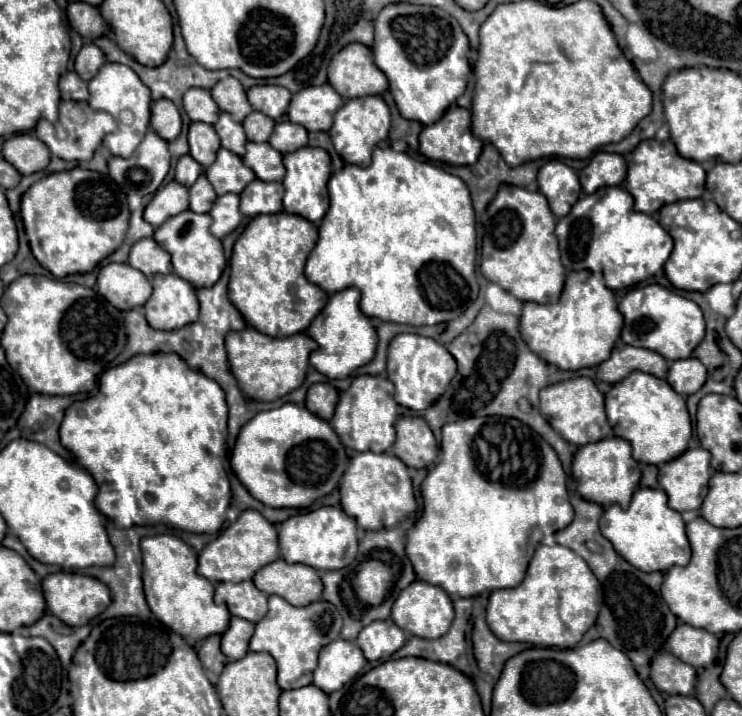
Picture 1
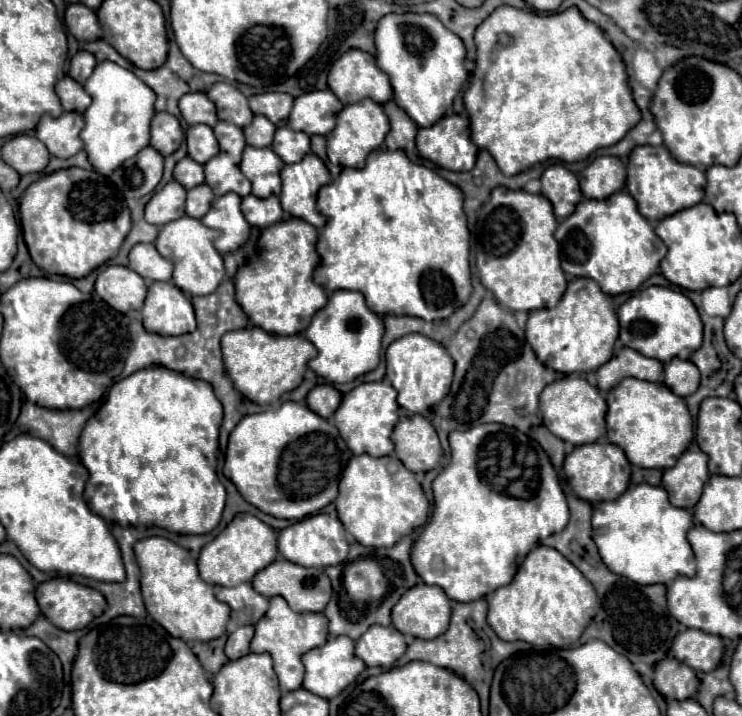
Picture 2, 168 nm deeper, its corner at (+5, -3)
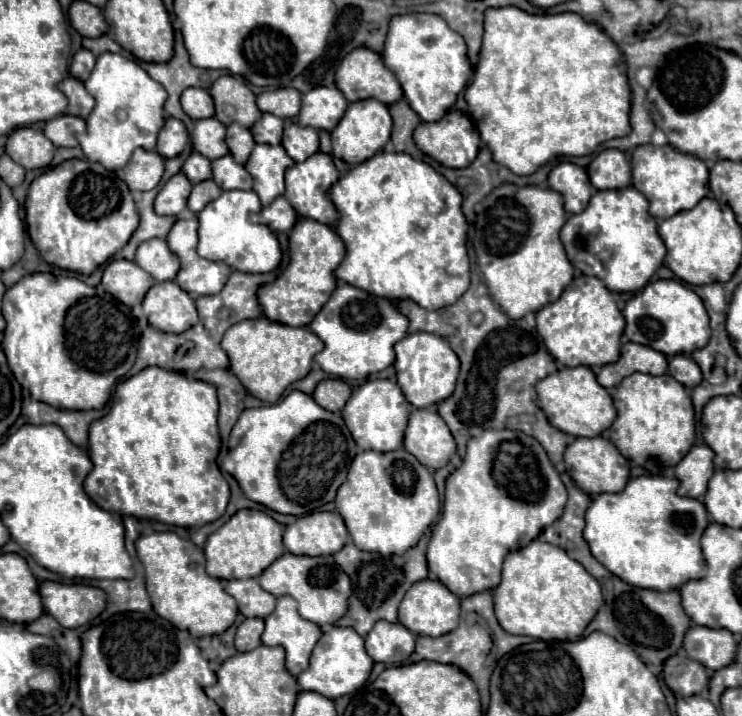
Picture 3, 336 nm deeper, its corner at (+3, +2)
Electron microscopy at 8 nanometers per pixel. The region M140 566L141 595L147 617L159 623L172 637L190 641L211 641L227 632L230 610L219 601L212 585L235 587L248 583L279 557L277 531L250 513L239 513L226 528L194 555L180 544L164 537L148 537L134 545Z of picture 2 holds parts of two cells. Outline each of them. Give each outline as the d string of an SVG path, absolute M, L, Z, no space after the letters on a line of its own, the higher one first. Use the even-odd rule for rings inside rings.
M239 513L226 528L204 545L196 555L200 578L210 585L235 587L248 583L258 571L262 571L279 557L277 531L250 513Z
M160 536L137 541L134 553L140 566L139 582L147 617L159 623L172 637L186 643L211 641L227 632L229 606L219 601L212 585L200 578L194 553Z

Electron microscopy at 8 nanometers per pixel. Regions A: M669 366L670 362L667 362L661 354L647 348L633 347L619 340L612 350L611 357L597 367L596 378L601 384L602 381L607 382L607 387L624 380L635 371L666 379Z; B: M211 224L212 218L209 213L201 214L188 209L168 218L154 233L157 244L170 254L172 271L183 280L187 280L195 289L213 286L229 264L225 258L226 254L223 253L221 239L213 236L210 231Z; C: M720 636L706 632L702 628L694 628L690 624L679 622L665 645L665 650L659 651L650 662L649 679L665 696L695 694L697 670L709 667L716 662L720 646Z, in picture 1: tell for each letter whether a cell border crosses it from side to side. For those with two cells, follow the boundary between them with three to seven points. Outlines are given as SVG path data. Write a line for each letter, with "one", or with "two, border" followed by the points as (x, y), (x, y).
A: one
B: one
C: two, border (665, 650), (670, 651), (682, 661), (689, 663), (696, 670)

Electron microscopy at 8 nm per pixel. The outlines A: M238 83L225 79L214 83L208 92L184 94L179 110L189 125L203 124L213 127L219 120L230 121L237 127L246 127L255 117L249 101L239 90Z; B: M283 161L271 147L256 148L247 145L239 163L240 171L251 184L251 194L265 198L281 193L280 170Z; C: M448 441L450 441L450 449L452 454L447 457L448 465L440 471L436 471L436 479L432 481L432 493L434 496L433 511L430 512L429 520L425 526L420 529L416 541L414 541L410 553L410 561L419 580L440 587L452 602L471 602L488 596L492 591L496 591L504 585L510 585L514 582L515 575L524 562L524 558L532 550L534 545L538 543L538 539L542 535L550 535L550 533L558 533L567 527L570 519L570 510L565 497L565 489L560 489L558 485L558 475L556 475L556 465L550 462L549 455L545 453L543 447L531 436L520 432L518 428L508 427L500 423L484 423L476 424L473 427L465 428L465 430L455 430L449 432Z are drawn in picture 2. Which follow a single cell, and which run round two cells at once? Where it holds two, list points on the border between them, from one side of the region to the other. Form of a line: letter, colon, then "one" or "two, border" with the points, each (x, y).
A: two, border (206, 92), (205, 94), (214, 105), (216, 116), (219, 119)
B: one
C: one

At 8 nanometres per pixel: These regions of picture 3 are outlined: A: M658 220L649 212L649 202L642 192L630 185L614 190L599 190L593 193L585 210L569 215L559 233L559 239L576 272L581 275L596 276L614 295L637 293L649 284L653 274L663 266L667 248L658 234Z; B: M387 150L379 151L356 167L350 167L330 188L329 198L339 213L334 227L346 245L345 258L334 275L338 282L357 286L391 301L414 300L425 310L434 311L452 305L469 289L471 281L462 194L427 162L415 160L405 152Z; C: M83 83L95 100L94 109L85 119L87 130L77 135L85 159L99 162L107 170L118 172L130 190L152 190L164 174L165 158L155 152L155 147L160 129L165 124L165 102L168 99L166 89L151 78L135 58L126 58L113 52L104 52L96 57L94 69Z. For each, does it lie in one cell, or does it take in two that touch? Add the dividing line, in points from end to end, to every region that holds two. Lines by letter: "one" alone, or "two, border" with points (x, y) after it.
A: one
B: one
C: two, border (154, 151), (137, 148), (119, 172)

